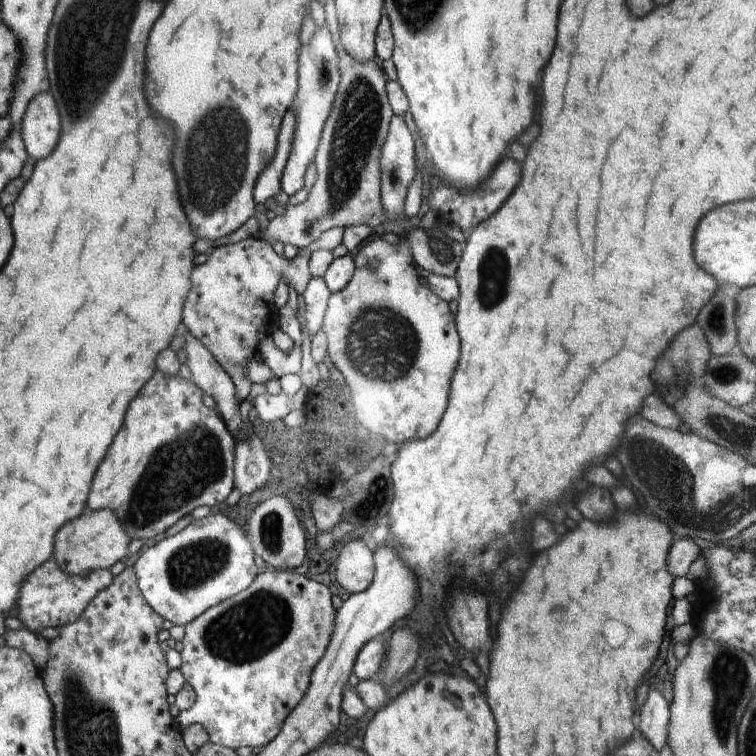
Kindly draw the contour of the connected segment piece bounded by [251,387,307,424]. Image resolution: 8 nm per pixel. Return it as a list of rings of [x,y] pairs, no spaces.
[[[302,387],[302,390],[298,391],[294,397],[289,397],[282,392],[277,395],[266,392],[256,396],[251,404],[256,407],[259,417],[266,424],[270,424],[276,420],[283,420],[293,410],[303,409],[306,395],[306,387]]]

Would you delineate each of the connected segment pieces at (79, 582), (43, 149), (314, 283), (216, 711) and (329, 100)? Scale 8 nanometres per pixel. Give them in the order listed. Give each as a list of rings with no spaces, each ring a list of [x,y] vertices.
[[[52,556],[42,565],[37,566],[37,569],[22,582],[17,598],[17,618],[29,627],[28,631],[36,634],[40,634],[40,630],[46,630],[48,626],[58,629],[70,625],[80,618],[83,610],[89,602],[92,602],[96,594],[111,585],[113,578],[110,569],[91,570],[84,575],[67,573],[58,566]]]
[[[49,91],[35,94],[26,107],[19,126],[28,157],[35,161],[46,158],[57,146],[60,138],[61,118],[54,97]]]
[[[311,277],[304,291],[304,316],[301,318],[304,335],[314,334],[323,325],[323,316],[331,292],[322,277]]]
[[[269,568],[266,572],[258,573],[258,576],[246,590],[242,590],[232,598],[211,606],[198,618],[189,622],[185,626],[185,634],[182,640],[183,648],[179,669],[184,675],[185,682],[194,689],[196,698],[194,704],[188,710],[180,711],[176,718],[178,724],[180,724],[180,730],[185,731],[191,724],[202,725],[208,731],[210,743],[225,746],[231,750],[236,750],[240,746],[252,746],[252,748],[266,746],[280,732],[288,713],[294,710],[302,700],[311,681],[311,672],[322,658],[329,640],[332,638],[337,610],[334,609],[331,598],[330,588],[322,583],[310,580],[308,576],[304,577],[290,569],[280,571]]]
[[[327,23],[317,28],[307,45],[301,45],[299,52],[299,77],[297,93],[292,104],[297,110],[297,123],[292,150],[288,157],[280,182],[282,191],[289,197],[305,186],[304,175],[307,166],[315,159],[324,121],[330,112],[339,85],[340,71],[336,47]]]

